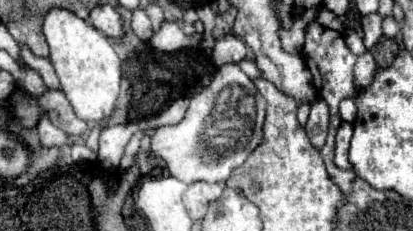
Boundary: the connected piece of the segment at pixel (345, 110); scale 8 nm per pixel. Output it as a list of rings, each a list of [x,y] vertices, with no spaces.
[[[344,99],[340,103],[340,117],[346,121],[346,123],[352,123],[356,119],[356,103],[352,99]]]

